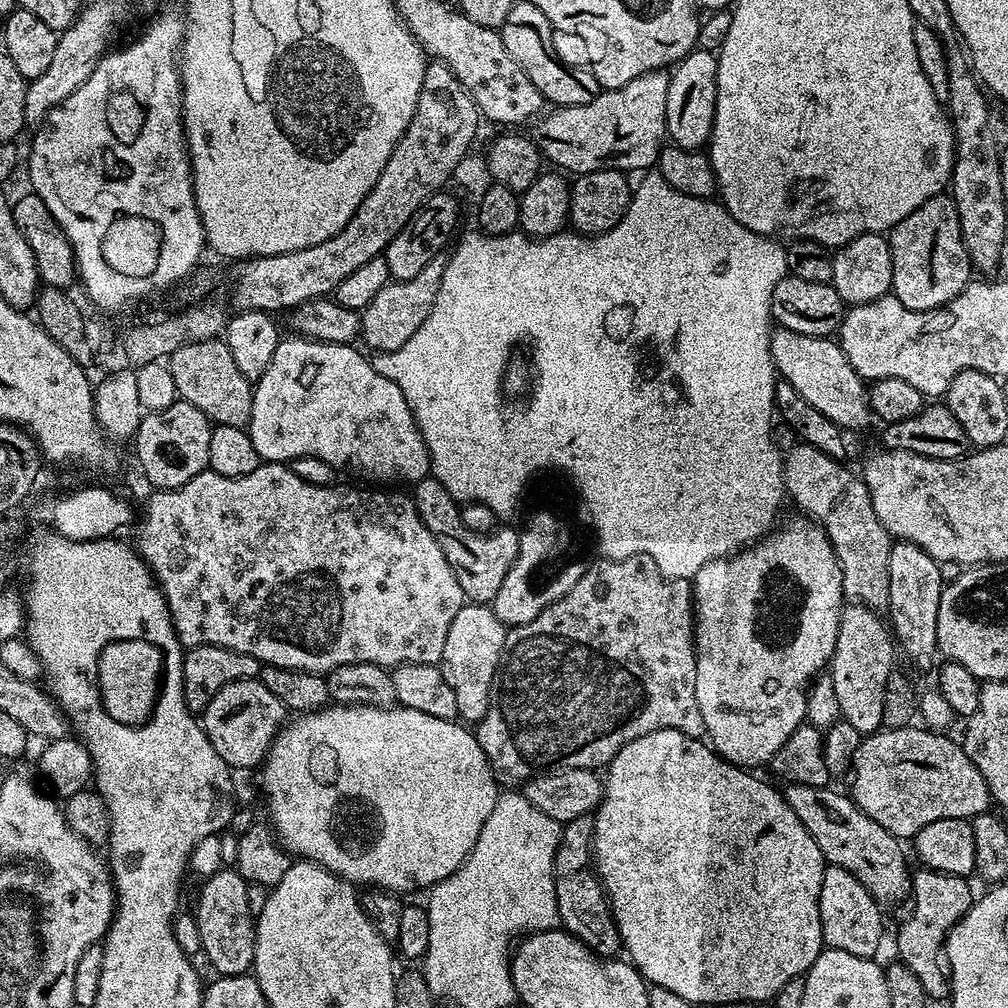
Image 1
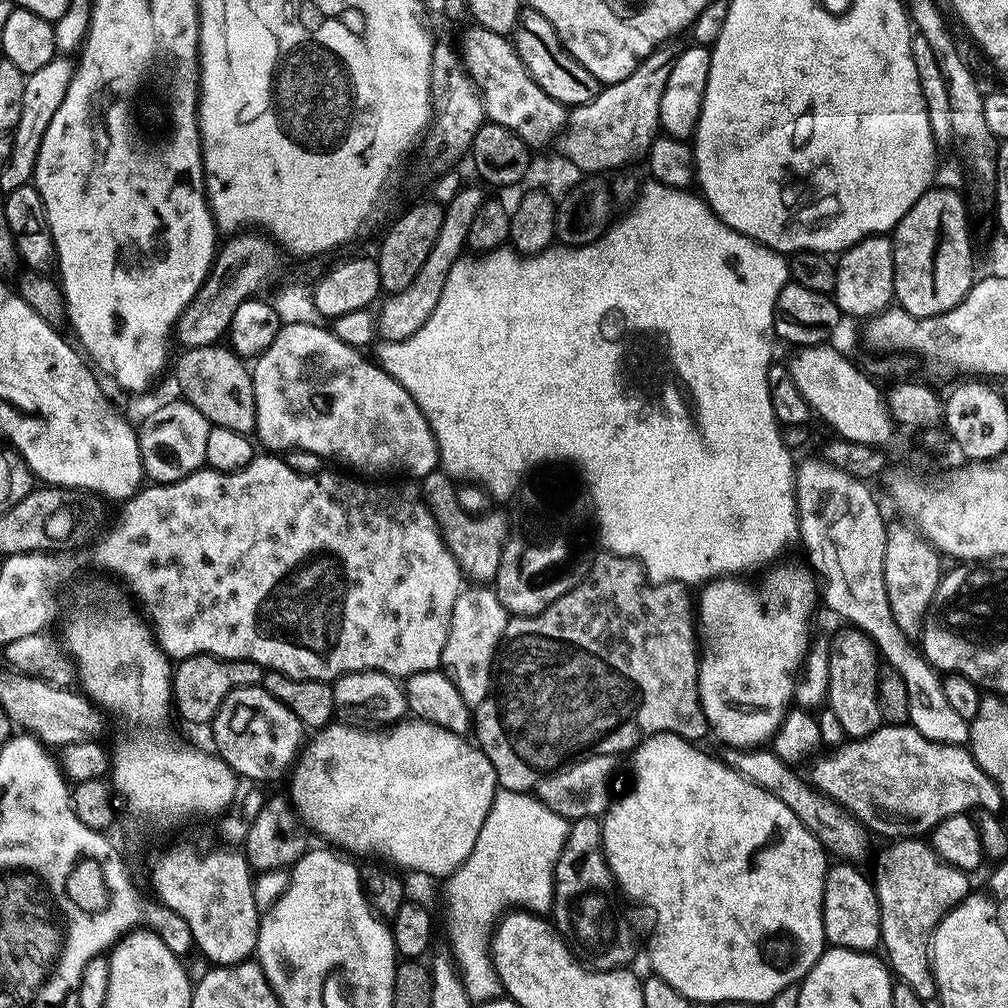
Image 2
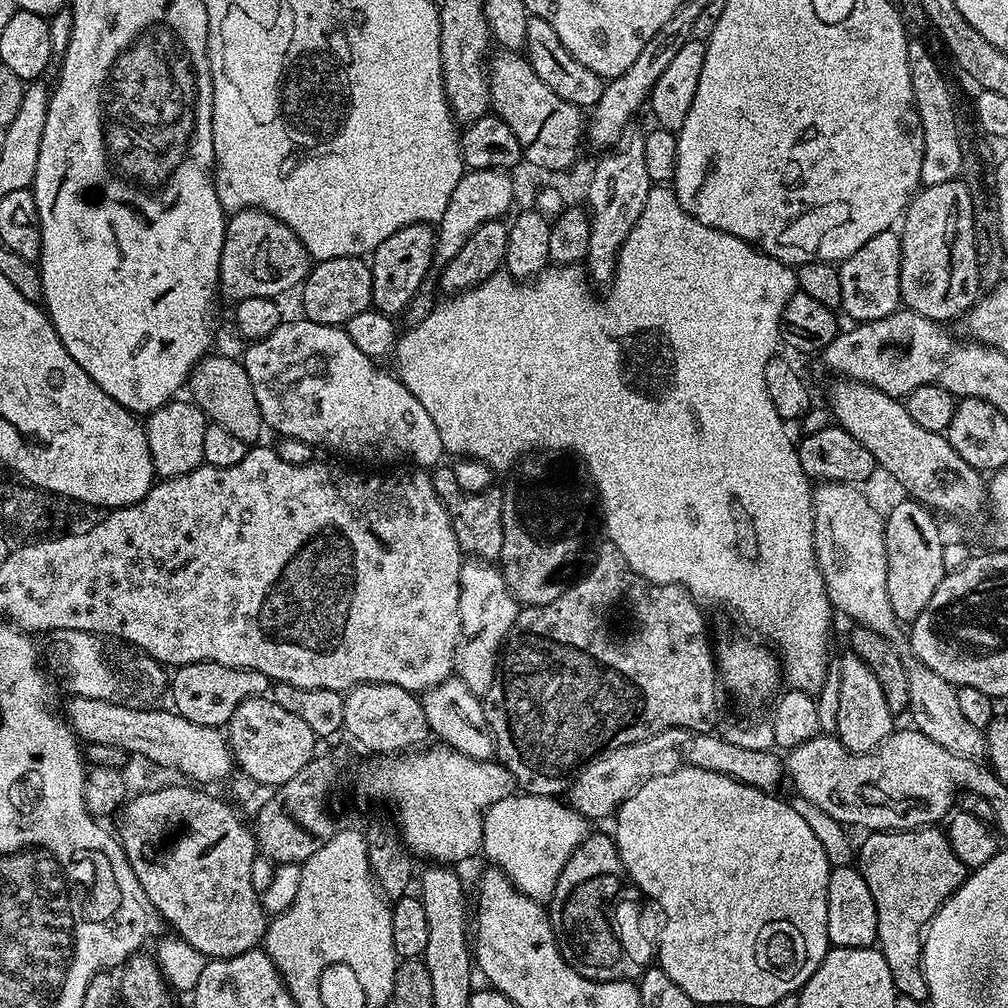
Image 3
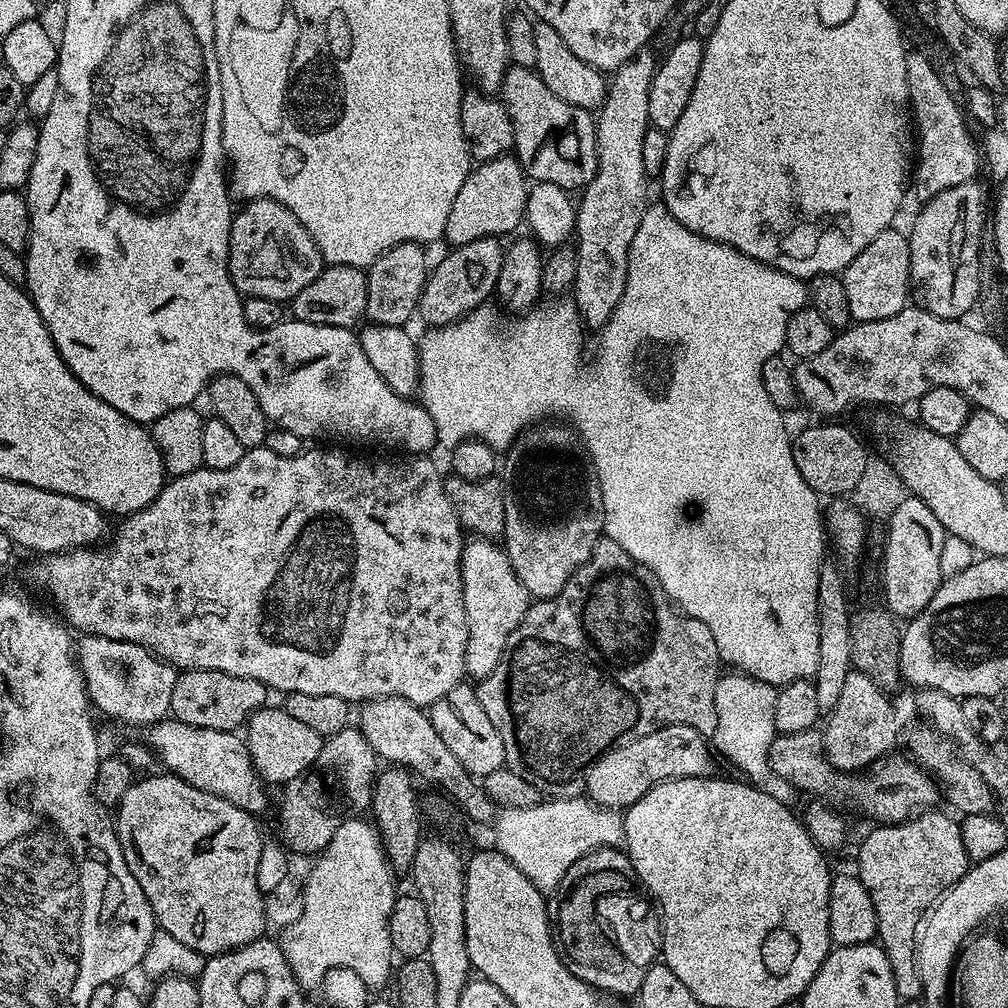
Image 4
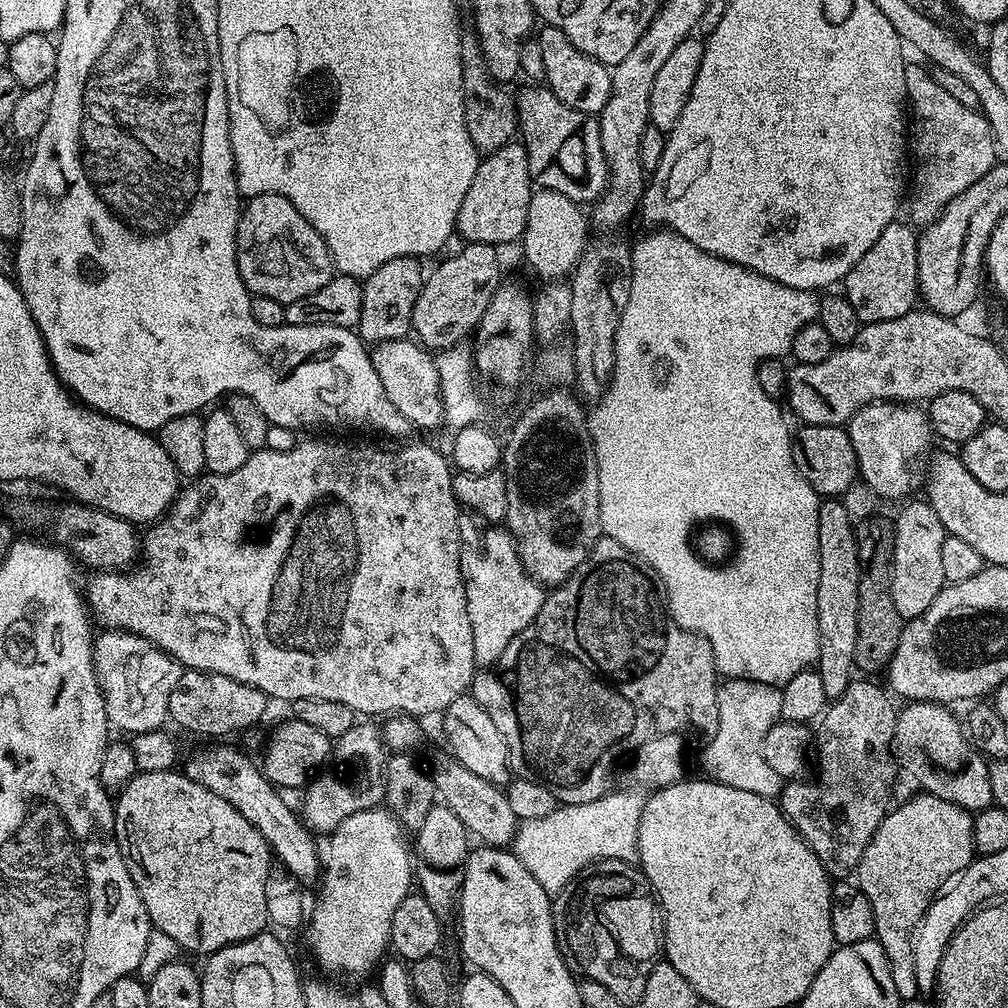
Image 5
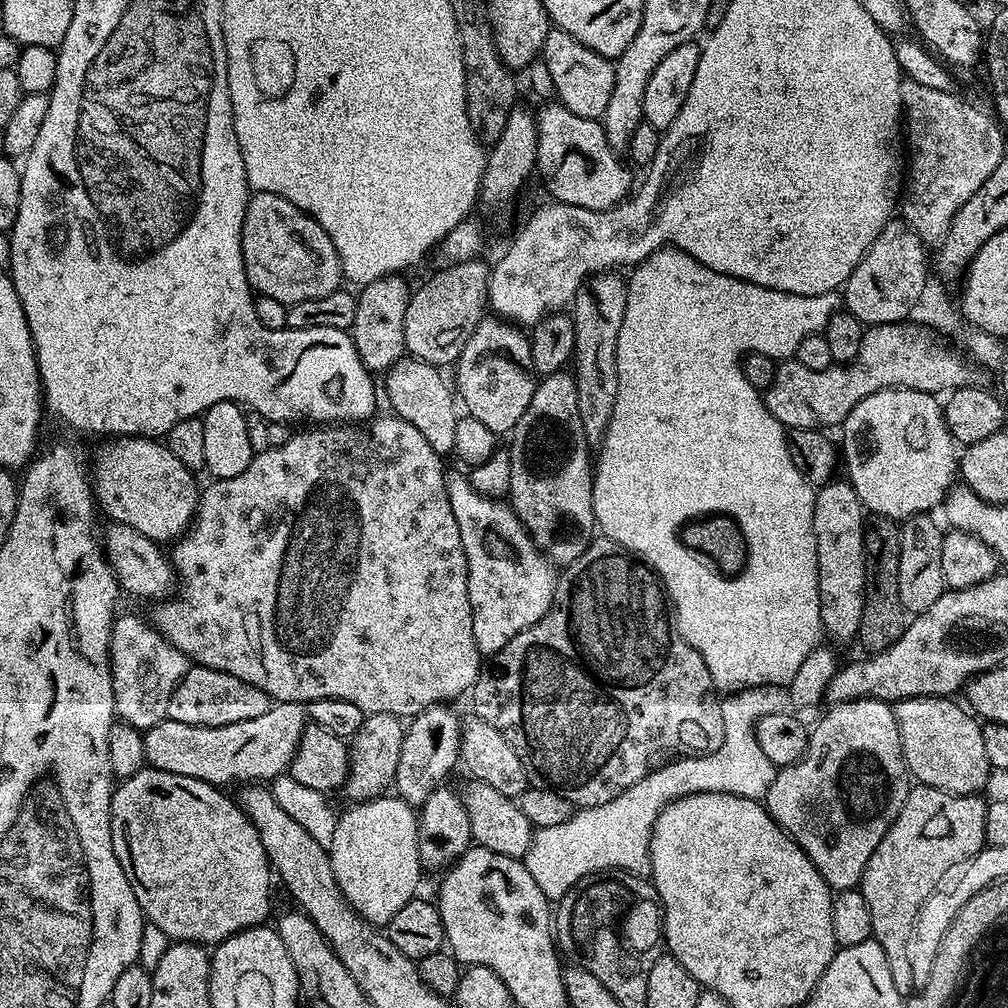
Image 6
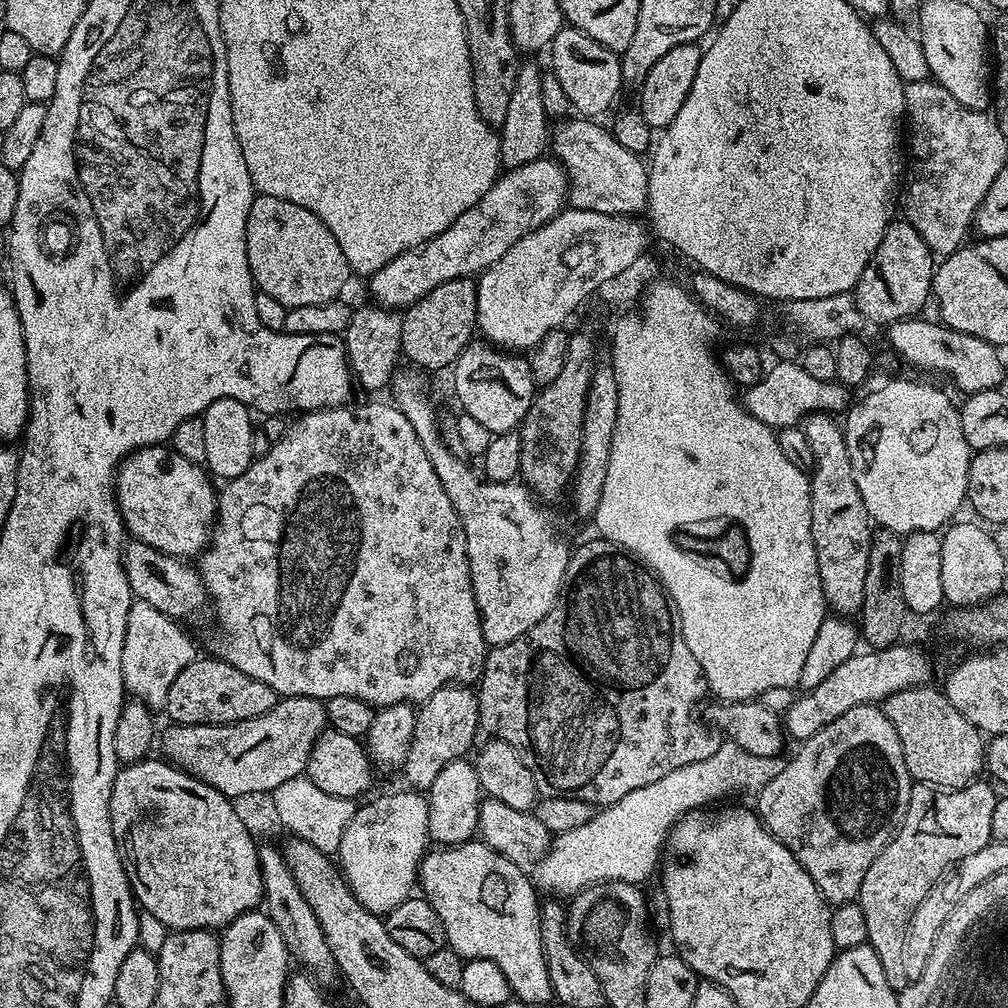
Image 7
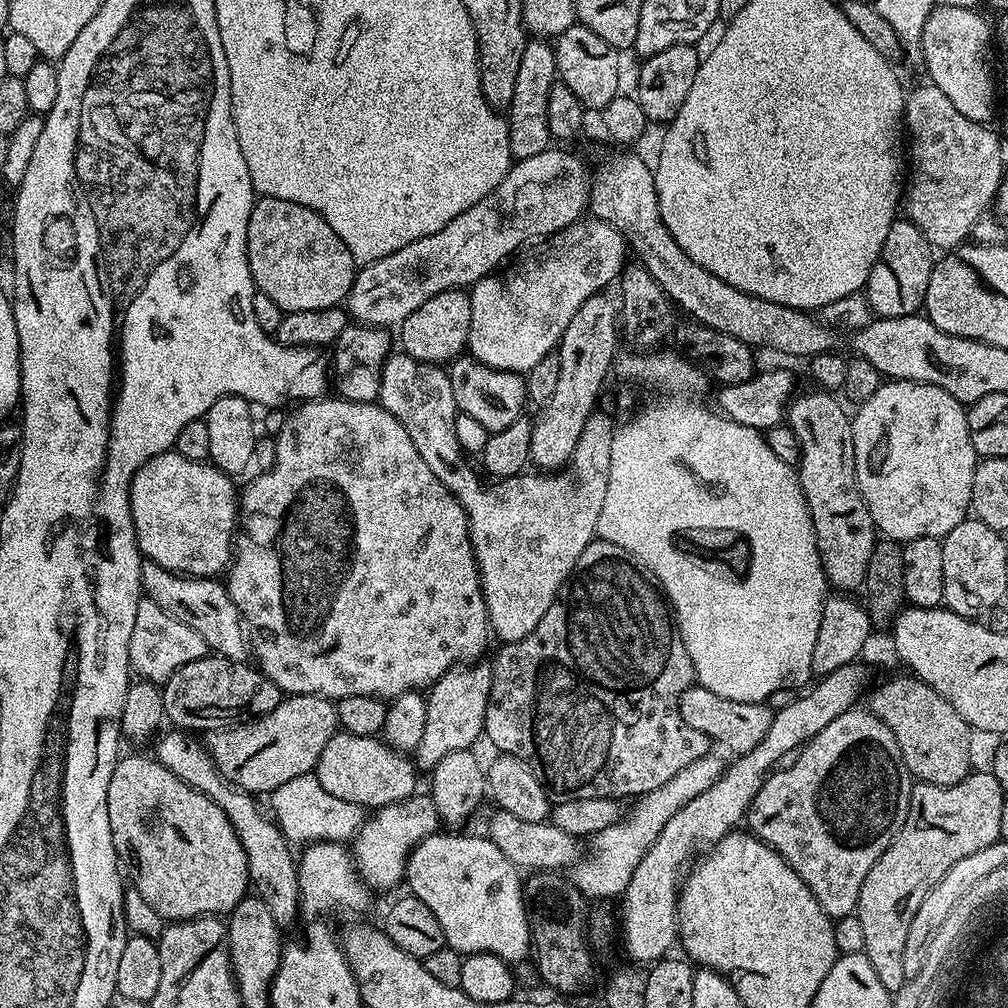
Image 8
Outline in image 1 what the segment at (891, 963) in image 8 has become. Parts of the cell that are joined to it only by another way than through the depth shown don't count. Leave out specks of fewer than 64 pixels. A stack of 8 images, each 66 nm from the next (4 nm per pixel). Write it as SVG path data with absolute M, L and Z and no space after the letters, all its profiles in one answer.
M921 867L920 873L912 876L912 890L910 893L910 905L912 913L908 921L900 928L896 936L896 948L900 951L899 959L922 982L925 993L932 994L935 988L945 987L946 976L940 973L942 968L942 953L944 942L948 939L948 932L970 910L974 899L974 891L968 885L969 881L962 876L936 872L932 868Z

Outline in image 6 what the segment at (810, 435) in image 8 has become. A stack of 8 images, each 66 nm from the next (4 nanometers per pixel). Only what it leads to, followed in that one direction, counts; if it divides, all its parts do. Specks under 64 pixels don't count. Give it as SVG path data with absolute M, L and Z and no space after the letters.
M833 478L819 485L814 502L814 542L818 554L820 627L823 635L848 644L860 635L864 587L868 581L868 554L864 543L866 509L849 481Z

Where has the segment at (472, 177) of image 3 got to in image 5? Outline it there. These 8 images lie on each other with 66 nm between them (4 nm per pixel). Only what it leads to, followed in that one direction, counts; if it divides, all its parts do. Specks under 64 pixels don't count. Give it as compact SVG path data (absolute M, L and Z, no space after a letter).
M513 142L502 146L502 150L487 153L481 159L474 182L470 182L470 190L466 190L466 198L462 198L462 206L458 210L456 232L461 241L493 246L508 244L511 240L519 241L524 234L533 191L528 155L523 143Z

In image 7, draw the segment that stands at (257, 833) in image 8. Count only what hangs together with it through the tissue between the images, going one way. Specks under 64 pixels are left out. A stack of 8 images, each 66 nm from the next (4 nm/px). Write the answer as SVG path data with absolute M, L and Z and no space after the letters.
M272 844L260 848L260 873L262 874L263 911L268 913L270 922L278 926L278 934L282 934L282 942L286 942L288 955L293 961L301 964L307 975L315 978L321 985L328 986L332 979L337 979L338 969L334 962L334 954L330 954L330 945L326 942L326 934L322 926L318 926L318 918L314 918L314 910L310 910L310 902L302 898L302 890L298 890L298 882L294 882L294 874L286 866L281 849Z

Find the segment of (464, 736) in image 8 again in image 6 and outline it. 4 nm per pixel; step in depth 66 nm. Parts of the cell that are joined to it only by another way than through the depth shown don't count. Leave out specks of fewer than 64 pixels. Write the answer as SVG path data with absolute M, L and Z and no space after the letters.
M447 703L433 704L431 708L411 717L404 733L402 754L398 754L398 768L394 781L395 795L407 804L419 806L426 802L426 798L430 798L430 794L434 794L436 788L447 781L444 779L451 774L452 767L461 763L461 727L461 717L456 717L455 710Z

